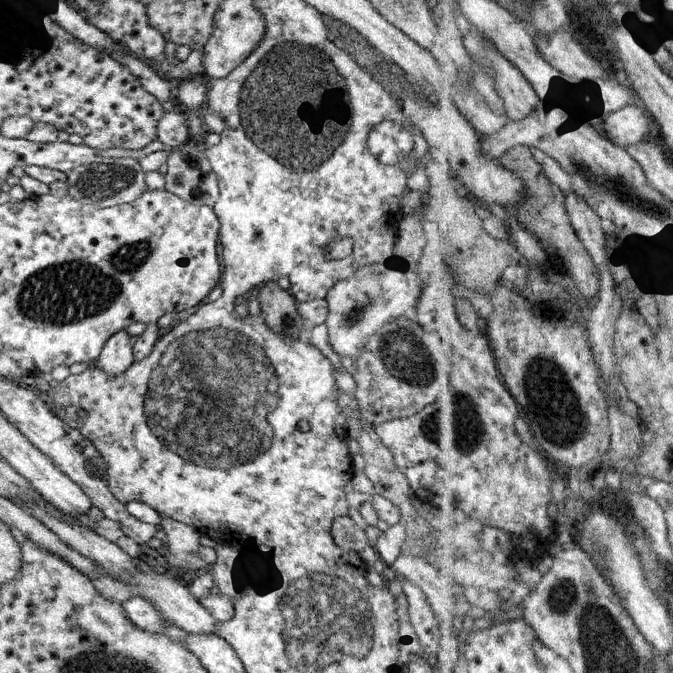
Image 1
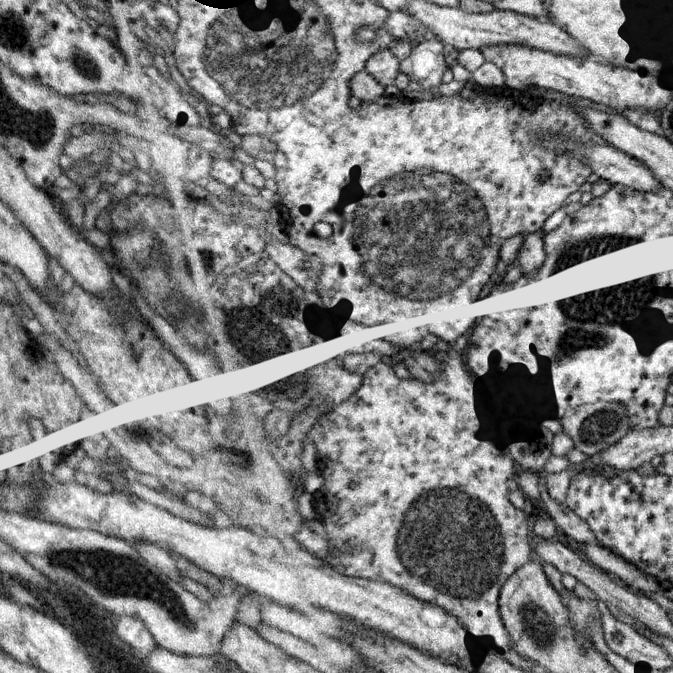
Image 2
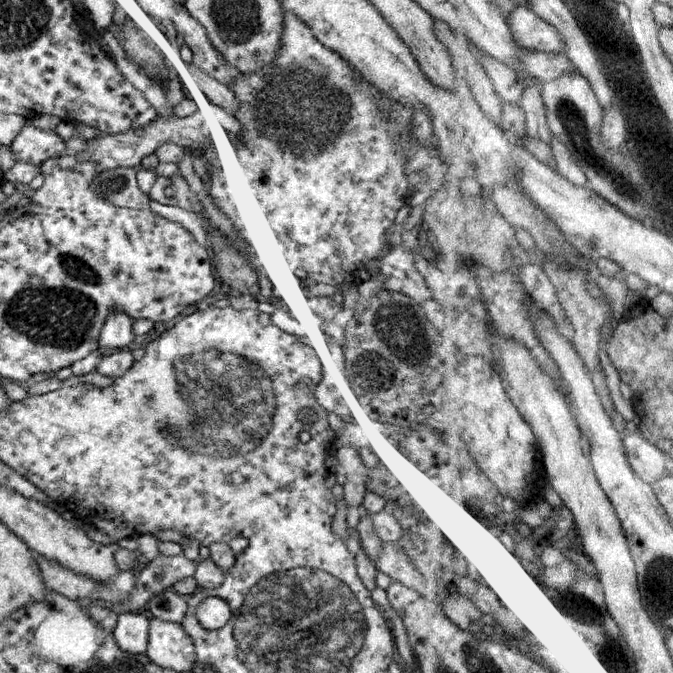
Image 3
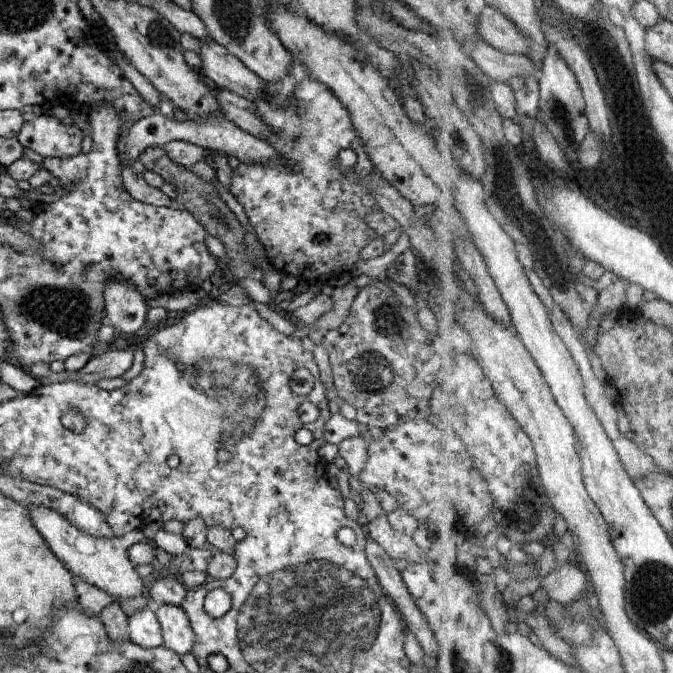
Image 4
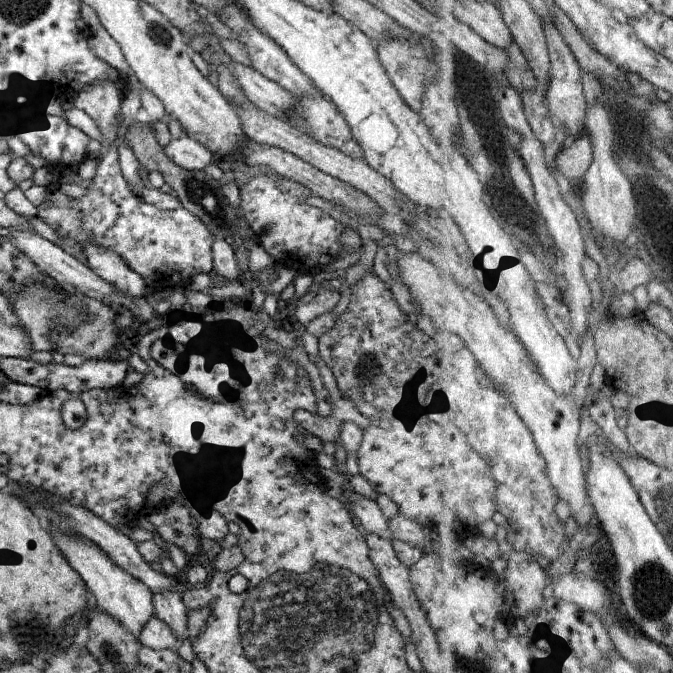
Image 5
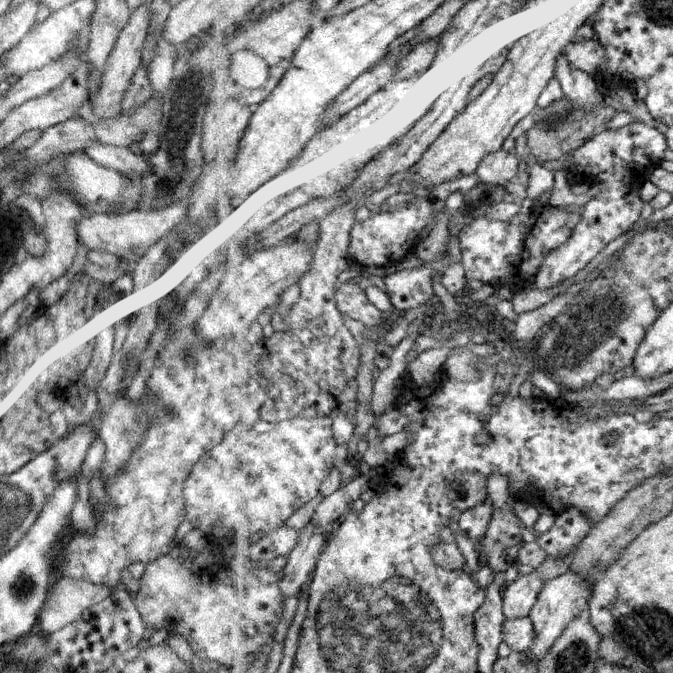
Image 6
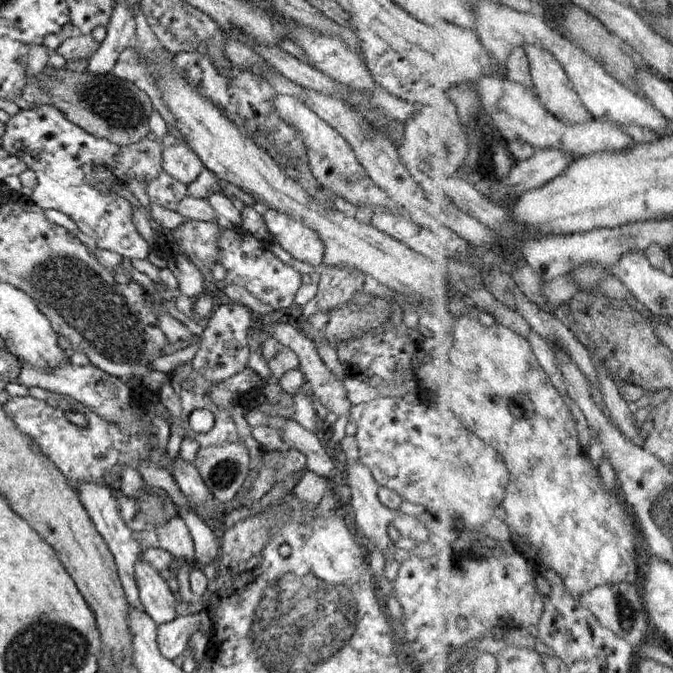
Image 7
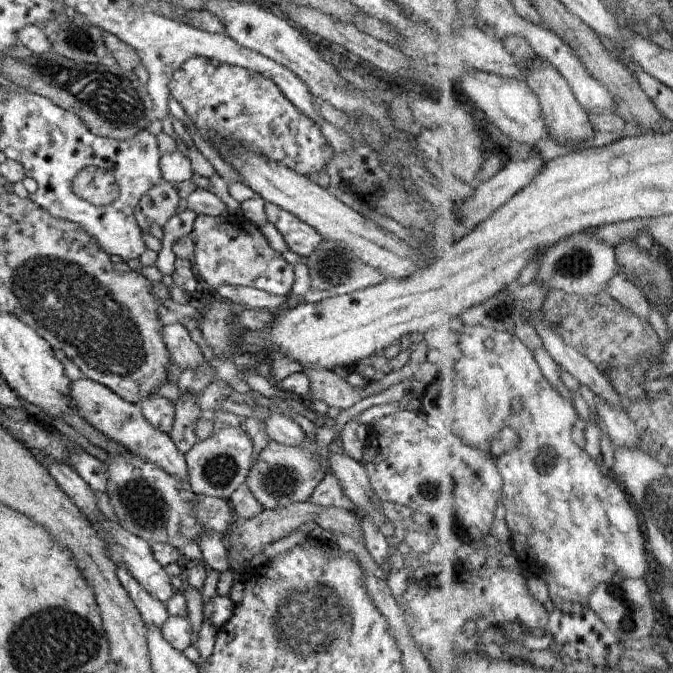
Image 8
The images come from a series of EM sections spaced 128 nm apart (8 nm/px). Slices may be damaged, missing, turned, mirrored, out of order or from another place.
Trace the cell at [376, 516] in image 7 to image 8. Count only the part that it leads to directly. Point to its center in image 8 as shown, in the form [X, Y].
[357, 485]

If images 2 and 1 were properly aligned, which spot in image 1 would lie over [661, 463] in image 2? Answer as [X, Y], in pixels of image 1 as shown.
[60, 136]

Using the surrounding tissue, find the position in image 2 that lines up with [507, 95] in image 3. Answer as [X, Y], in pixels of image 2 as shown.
[258, 624]

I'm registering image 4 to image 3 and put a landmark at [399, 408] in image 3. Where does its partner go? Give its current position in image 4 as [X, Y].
[395, 411]

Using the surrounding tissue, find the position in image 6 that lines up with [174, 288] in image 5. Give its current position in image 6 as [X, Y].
[502, 298]

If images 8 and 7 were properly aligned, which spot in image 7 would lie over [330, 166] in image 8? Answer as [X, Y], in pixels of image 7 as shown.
[325, 170]

